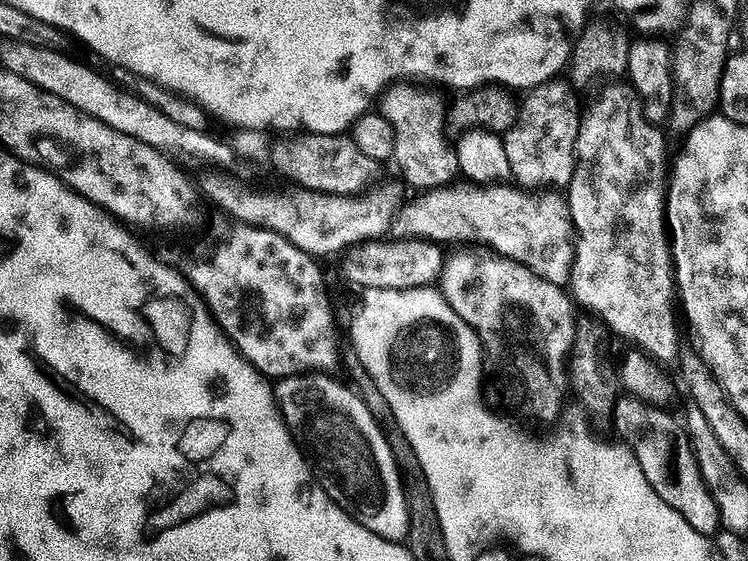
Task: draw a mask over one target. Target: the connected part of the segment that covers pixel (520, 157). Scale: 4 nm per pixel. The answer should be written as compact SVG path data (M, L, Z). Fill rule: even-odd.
M547 80L545 84L531 89L525 95L528 97L519 101L514 126L510 126L510 130L503 133L506 162L510 162L511 179L517 185L536 190L541 186L566 186L572 180L582 104L580 108L580 100L575 92L577 89L565 80Z

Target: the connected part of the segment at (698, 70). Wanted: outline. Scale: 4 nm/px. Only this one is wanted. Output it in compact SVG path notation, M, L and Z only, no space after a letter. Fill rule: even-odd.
M693 3L688 9L687 17L675 37L676 44L671 45L672 50L672 83L675 95L672 97L672 111L670 125L679 134L687 133L698 121L704 119L717 107L720 99L720 79L724 73L724 64L730 55L728 39L732 36L732 20L716 4Z

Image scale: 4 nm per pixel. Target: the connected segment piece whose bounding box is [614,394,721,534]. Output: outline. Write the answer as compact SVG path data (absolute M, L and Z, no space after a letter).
M631 394L622 396L621 400L619 397L615 401L614 417L617 426L629 436L627 439L632 453L638 466L642 466L642 474L646 474L646 482L650 482L650 486L654 486L654 494L658 494L666 506L678 510L678 514L682 514L682 518L686 518L696 532L712 534L715 528L721 527L718 506L698 470L692 443L681 421L677 417L675 420L671 411L663 407L652 407Z

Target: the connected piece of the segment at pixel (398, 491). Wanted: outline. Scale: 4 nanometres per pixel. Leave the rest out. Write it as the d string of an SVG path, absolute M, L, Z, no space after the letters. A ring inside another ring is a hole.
M319 370L295 372L292 376L279 377L275 381L274 391L280 416L284 419L293 442L300 447L312 477L322 486L322 490L326 490L328 497L338 506L342 506L342 510L346 510L346 514L353 516L359 524L366 526L366 530L376 528L374 534L382 538L403 541L408 534L404 531L404 514L408 510L394 454L387 444L380 421L370 414L366 402L356 390L347 383L339 384L336 378L335 375Z

